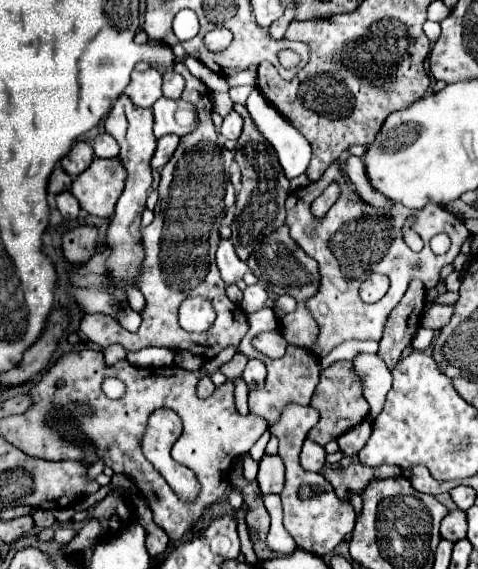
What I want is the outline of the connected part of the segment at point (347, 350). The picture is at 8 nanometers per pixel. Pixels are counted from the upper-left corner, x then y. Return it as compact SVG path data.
M346 341L333 349L327 356L320 360L320 371L332 365L335 361L351 360L352 356L359 352L376 353L379 348L379 343L376 341Z

